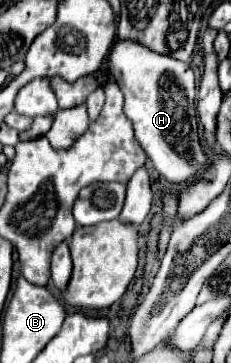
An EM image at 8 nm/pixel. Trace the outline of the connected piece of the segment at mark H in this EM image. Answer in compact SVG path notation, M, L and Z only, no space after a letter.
M116 39L106 57L106 67L124 93L124 113L132 121L134 135L158 173L180 187L194 181L206 169L208 157L198 139L194 105L196 77L190 65L174 57L154 53L136 41Z

